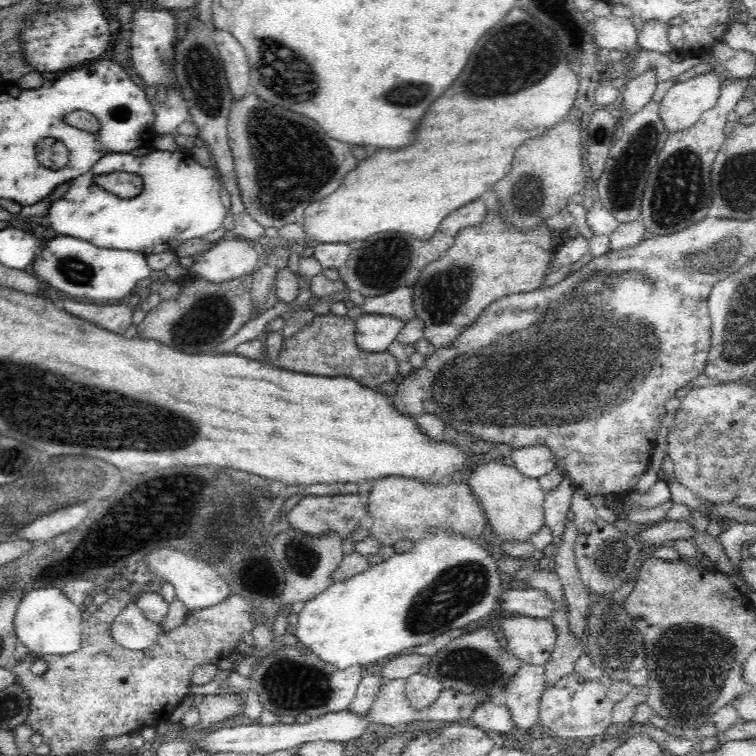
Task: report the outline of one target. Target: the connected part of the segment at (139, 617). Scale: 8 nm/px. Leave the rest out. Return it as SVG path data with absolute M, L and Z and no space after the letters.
M133 602L124 607L111 626L114 640L128 651L148 649L163 631L160 624L147 619L137 603Z

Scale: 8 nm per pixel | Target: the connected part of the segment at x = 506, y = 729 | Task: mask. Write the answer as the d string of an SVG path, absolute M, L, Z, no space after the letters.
M500 700L482 701L482 704L478 704L478 708L474 710L470 721L483 732L494 731L508 737L515 727L508 708Z

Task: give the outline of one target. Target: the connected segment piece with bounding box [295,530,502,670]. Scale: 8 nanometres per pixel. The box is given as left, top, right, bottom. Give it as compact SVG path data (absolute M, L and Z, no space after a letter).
M451 530L426 534L415 541L409 551L371 565L366 572L345 581L333 581L318 596L307 600L297 614L295 636L304 644L305 650L340 670L376 663L389 658L390 654L398 656L402 650L428 644L452 628L462 628L490 614L501 593L501 576L497 563L476 543L476 538L460 536Z

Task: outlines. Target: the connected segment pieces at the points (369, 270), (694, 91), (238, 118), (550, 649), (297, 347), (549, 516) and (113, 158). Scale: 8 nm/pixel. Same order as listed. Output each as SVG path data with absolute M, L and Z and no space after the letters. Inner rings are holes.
M474 200L468 206L452 212L428 241L420 241L398 232L374 234L363 242L361 248L351 250L348 261L338 269L340 279L350 291L362 293L366 298L377 297L400 287L413 287L422 270L454 245L458 232L467 227L478 227L487 218L487 212L484 200Z
M710 71L685 81L676 82L670 87L670 90L666 91L666 96L662 98L658 111L660 111L660 119L672 137L698 122L701 114L716 104L720 96L720 86L722 86L720 78L714 71Z
M254 92L240 100L232 99L227 131L241 200L248 215L260 222L264 229L280 229L286 224L302 222L306 208L338 190L344 176L356 166L356 158L352 156L348 144L332 140L314 120L306 116L262 102Z
M520 615L500 622L508 652L522 659L524 664L544 665L554 652L556 627L545 618Z
M332 312L316 315L309 325L293 334L289 340L284 339L274 365L280 369L321 377L352 377L360 385L373 389L398 376L398 362L390 352L363 352L356 345L355 321Z
M565 476L563 482L554 490L544 493L544 520L557 542L566 528L566 514L569 511L571 496L576 488L570 477Z
M147 147L138 156L132 155L132 153L104 154L88 172L72 180L62 199L51 203L48 225L57 233L80 238L97 248L130 250L139 252L145 257L159 252L174 253L186 240L202 239L223 226L227 210L220 200L220 184L221 180L215 167L202 167L194 161L190 150L178 148L175 151L166 151ZM110 172L138 174L143 180L140 194L136 198L124 200L108 193L106 189L98 187L94 178L101 174L110 174Z

